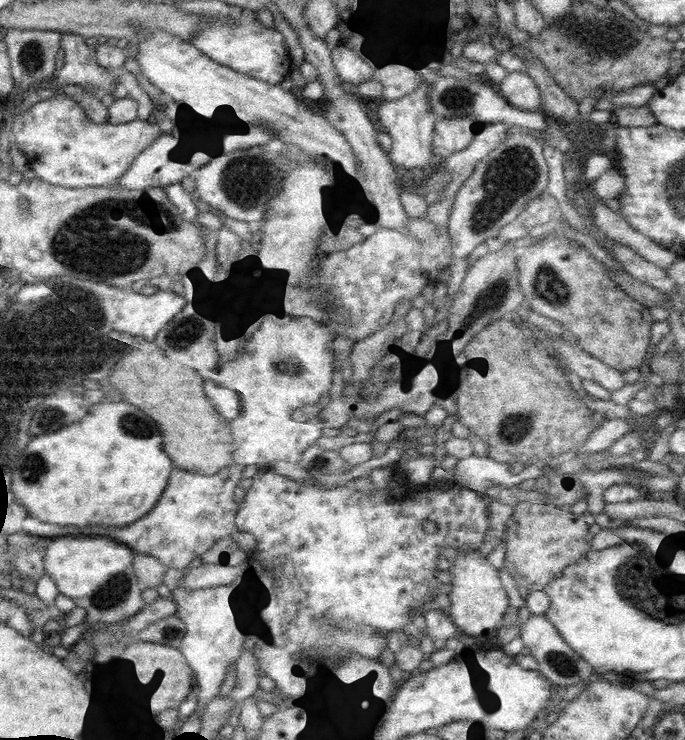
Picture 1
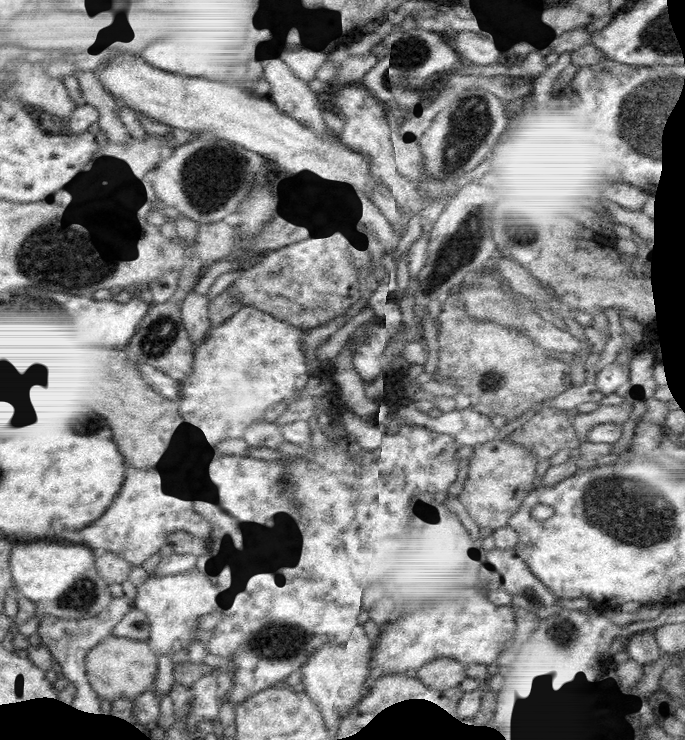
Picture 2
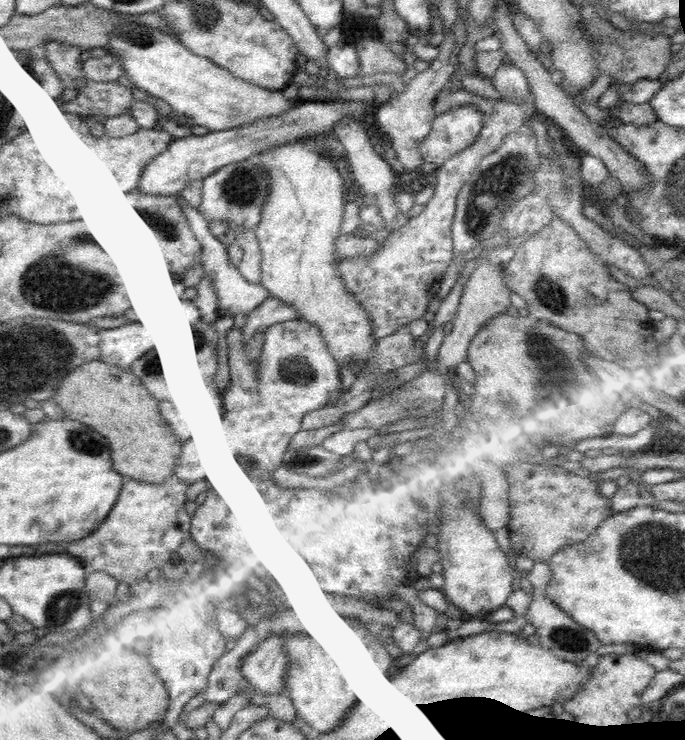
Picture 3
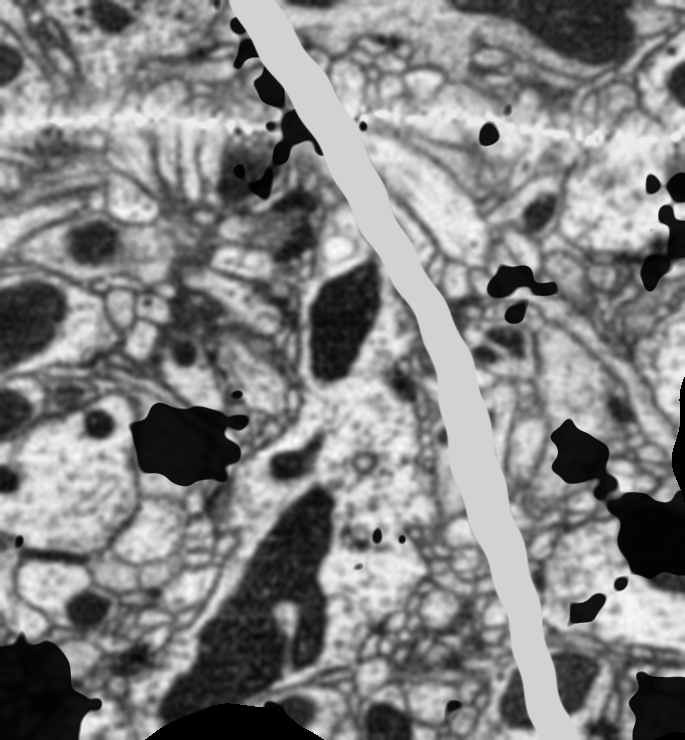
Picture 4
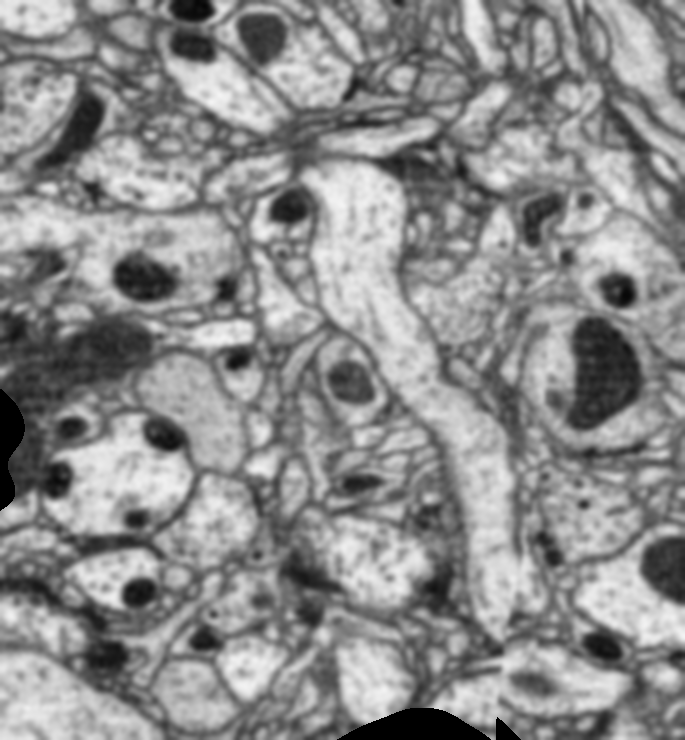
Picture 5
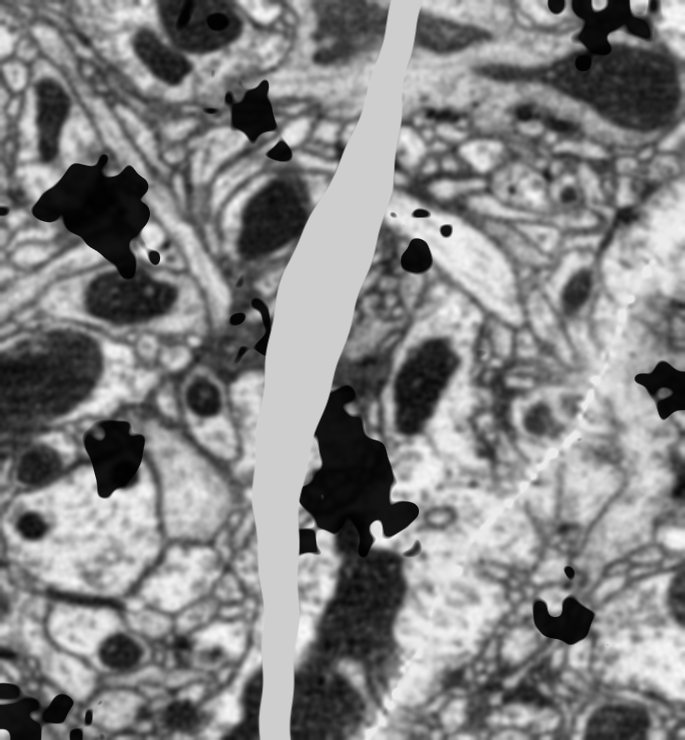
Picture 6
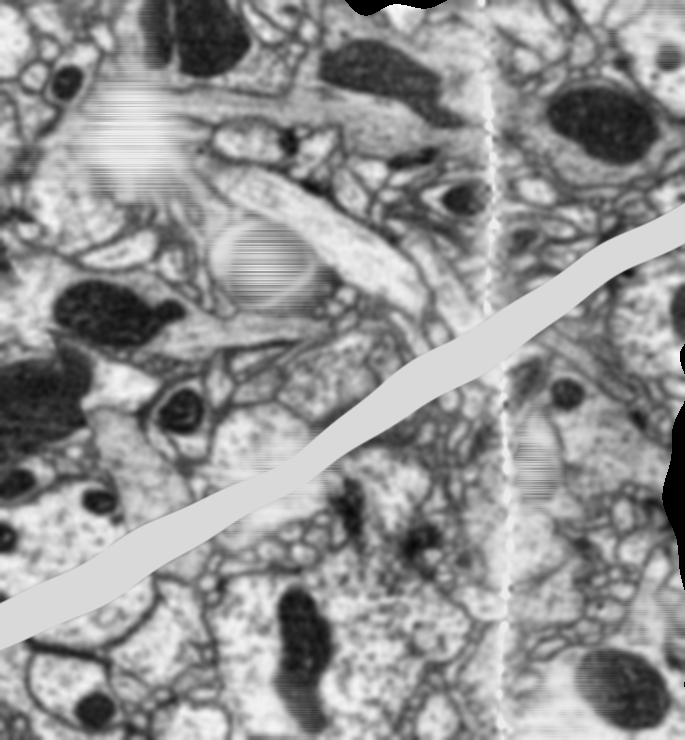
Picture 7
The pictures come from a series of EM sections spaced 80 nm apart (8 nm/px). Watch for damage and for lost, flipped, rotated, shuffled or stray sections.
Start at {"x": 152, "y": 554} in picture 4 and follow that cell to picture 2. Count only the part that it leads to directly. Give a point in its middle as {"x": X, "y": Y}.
{"x": 151, "y": 504}

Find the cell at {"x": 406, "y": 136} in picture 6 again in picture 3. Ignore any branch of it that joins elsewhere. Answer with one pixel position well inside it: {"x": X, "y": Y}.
{"x": 343, "y": 59}

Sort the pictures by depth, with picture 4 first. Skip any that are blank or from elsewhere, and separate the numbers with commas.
4, 6, 7, 2, 1, 3, 5

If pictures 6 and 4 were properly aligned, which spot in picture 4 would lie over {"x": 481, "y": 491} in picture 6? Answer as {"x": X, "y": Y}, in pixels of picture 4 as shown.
{"x": 401, "y": 435}

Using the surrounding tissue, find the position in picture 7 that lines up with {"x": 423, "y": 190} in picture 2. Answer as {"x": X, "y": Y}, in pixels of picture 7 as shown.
{"x": 455, "y": 327}

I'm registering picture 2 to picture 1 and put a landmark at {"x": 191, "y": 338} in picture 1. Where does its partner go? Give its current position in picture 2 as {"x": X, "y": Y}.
{"x": 161, "y": 342}

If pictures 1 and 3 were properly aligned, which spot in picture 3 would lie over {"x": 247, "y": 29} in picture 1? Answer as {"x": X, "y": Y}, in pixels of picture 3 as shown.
{"x": 251, "y": 34}

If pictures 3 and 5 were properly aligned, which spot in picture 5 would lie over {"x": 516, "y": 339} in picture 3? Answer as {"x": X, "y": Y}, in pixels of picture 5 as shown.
{"x": 575, "y": 334}

